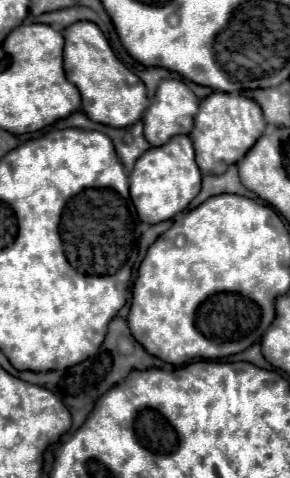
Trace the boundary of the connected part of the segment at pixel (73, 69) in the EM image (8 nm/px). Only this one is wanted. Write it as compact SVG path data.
M82 20L68 26L64 38L64 70L68 80L80 90L84 114L92 122L112 128L126 128L138 122L148 106L146 86L114 56L102 30L94 22Z

